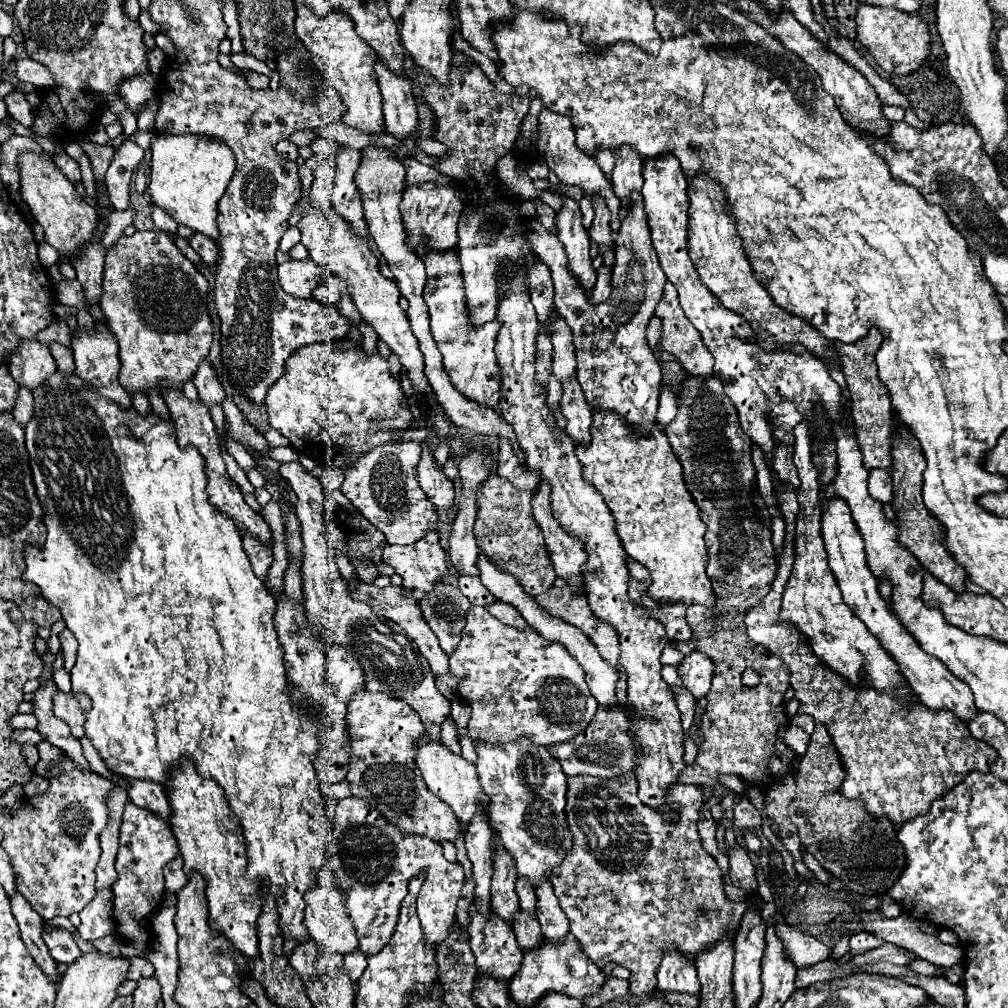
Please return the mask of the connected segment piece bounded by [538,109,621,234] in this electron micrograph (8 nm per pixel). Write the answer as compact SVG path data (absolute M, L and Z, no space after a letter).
M542 109L540 117L538 117L538 147L540 147L540 153L544 155L548 167L556 173L556 177L566 183L566 185L588 185L590 191L588 193L598 193L598 195L604 195L606 199L606 205L611 213L610 227L612 233L618 232L621 226L619 217L620 201L616 199L614 191L612 191L612 185L610 181L606 179L606 175L600 171L598 163L588 159L582 151L578 151L576 147L576 139L574 139L574 131L572 131L572 121L564 115L556 115L548 109Z

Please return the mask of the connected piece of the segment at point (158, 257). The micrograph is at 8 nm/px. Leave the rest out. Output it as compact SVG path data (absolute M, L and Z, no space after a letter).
M136 231L132 237L120 237L118 243L106 251L106 263L104 263L104 293L102 293L102 299L100 299L100 309L106 317L106 325L108 325L108 331L116 337L118 345L120 345L120 363L122 363L122 369L120 369L120 385L130 393L144 393L148 395L152 389L154 391L160 391L164 387L170 387L170 389L178 389L182 391L186 381L190 377L194 377L196 373L196 367L206 359L208 351L210 351L210 345L212 345L212 323L210 323L210 317L208 317L208 281L204 279L204 275L194 267L194 263L190 259L184 257L184 253L176 247L174 239L164 233L164 231Z

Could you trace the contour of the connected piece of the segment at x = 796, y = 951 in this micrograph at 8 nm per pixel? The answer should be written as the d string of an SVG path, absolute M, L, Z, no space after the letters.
M756 869L758 881L760 881L760 897L766 901L766 905L762 907L762 917L768 921L774 921L776 927L776 935L780 935L780 941L784 943L784 951L788 951L788 957L794 961L796 967L810 967L818 961L824 961L830 955L830 947L824 945L822 941L818 941L812 935L802 933L800 929L792 927L786 923L784 915L778 911L770 885L764 881L764 871Z

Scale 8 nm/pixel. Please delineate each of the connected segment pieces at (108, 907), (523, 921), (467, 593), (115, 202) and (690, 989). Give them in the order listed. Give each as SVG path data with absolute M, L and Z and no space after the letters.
M98 891L96 897L80 911L80 927L78 935L80 939L92 943L96 939L102 939L106 935L114 933L114 919L112 919L112 907L114 907L114 895L110 891Z
M520 911L516 921L514 921L514 933L516 933L518 945L522 947L522 951L536 949L536 947L540 947L540 943L544 943L540 923L534 917L526 915L524 911Z
M462 575L460 577L460 591L464 597L468 597L470 605L490 605L496 601L496 597L492 593L488 593L488 589L480 583L480 577Z
M126 139L112 157L110 169L106 173L106 187L112 207L124 211L130 207L130 183L132 183L132 169L144 159L142 147L134 141Z
M666 953L658 967L658 989L700 995L700 981L696 977L696 965L682 959L680 953Z

